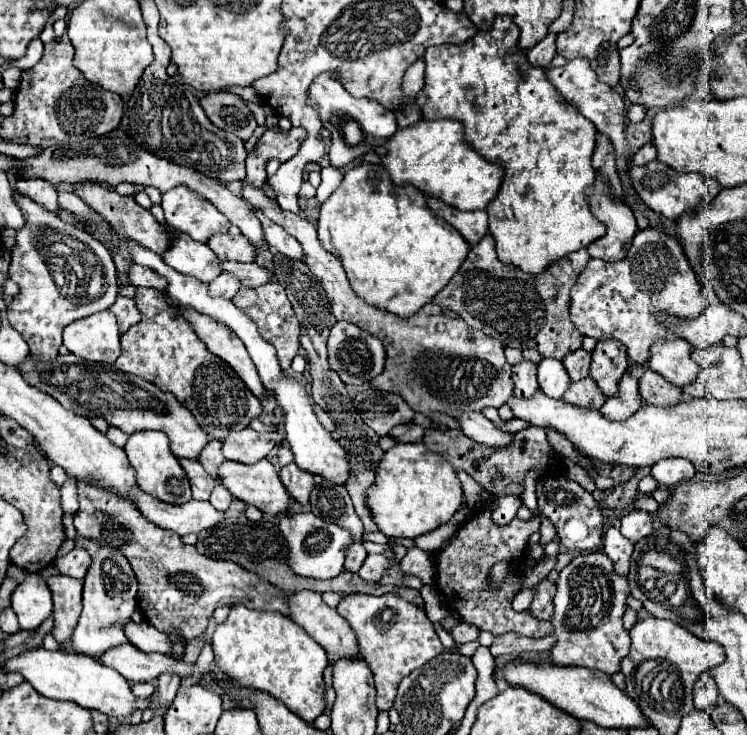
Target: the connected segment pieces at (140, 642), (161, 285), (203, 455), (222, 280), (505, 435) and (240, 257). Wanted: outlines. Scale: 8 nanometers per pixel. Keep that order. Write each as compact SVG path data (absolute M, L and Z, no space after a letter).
M126 621L124 635L128 637L128 643L132 643L142 653L154 653L154 651L156 653L170 653L172 651L172 645L170 645L166 633L160 633L148 621L142 621L142 623Z
M132 265L130 283L134 287L152 287L152 289L160 289L160 291L164 291L168 287L168 281L164 281L164 277L156 275L152 269L146 269L140 265Z
M208 437L208 443L206 443L206 447L200 451L200 463L202 463L202 467L220 483L220 479L216 477L216 469L220 467L220 463L224 461L224 455L222 455L222 441L218 441L218 439L214 439L214 437Z
M220 273L212 283L208 283L208 295L210 297L224 297L232 299L240 289L240 281L232 277L230 273Z
M462 413L456 419L462 423L462 433L468 435L472 441L484 443L488 447L506 447L514 441L514 433L498 429L482 413Z
M220 233L208 241L208 247L216 253L220 261L238 261L238 263L254 263L256 261L256 247L248 243L242 235Z

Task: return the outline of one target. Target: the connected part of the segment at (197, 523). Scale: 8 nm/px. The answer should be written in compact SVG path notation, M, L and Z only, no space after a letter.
M134 489L132 497L138 505L138 511L162 529L170 529L178 535L186 533L200 533L218 525L224 519L224 513L212 509L208 501L188 501L184 505L168 505L164 501L154 499L152 495L144 493L142 489Z

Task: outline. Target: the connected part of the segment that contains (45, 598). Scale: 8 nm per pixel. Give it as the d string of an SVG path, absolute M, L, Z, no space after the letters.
M28 573L12 593L12 609L20 621L20 629L36 631L52 613L52 597L44 579Z

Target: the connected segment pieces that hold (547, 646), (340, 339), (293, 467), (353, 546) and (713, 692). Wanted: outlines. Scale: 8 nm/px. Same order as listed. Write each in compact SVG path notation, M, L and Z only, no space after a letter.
M508 633L494 639L490 653L496 659L512 659L512 657L520 657L526 651L550 651L554 645L556 645L554 635L548 635L544 639L528 639L518 633Z
M338 321L332 327L330 339L328 339L328 353L330 353L330 365L332 369L336 369L336 373L340 375L340 379L346 385L362 385L368 383L370 379L378 377L384 369L384 347L382 341L378 337L372 337L368 333L364 333L360 327L346 323L346 321Z
M290 463L282 467L280 481L294 501L298 501L300 505L308 505L310 491L314 489L314 477L310 473L304 473L296 463Z
M350 543L348 547L346 547L346 561L344 561L344 569L348 569L348 571L358 571L360 567L362 567L362 563L364 563L364 559L366 559L366 549L364 549L364 545L362 543Z
M706 671L696 681L696 687L694 687L694 705L698 709L704 709L706 713L710 713L716 707L716 701L718 701L718 687L716 687L716 681L714 681L712 673Z

